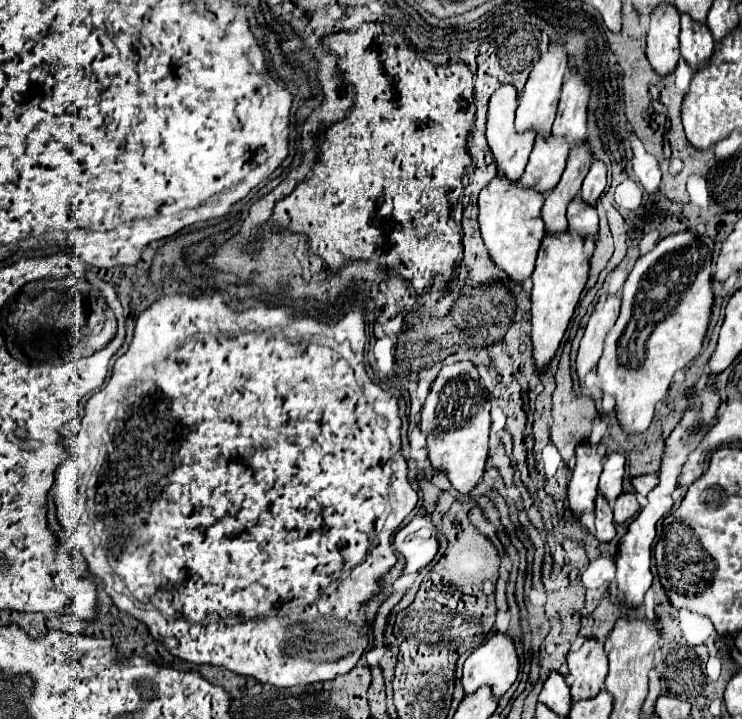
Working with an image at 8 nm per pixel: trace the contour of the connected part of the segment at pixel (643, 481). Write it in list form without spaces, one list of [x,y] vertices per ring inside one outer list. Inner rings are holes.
[[[641,475],[641,477],[633,479],[633,487],[635,487],[637,495],[647,495],[651,489],[657,487],[657,483],[659,483],[657,475]]]

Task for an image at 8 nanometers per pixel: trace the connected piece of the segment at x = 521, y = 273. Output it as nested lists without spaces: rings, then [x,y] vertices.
[[[497,175],[479,195],[479,225],[485,247],[493,263],[517,283],[523,283],[535,269],[539,243],[545,235],[545,223],[541,219],[543,203],[543,193],[527,189],[519,183],[519,179],[511,181],[505,175]]]

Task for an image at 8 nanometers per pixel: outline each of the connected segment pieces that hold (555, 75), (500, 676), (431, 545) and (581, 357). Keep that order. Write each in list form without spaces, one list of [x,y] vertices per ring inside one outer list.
[[[553,43],[553,45],[549,45],[549,49],[545,53],[541,53],[539,61],[535,63],[535,67],[525,83],[523,95],[519,97],[519,109],[517,109],[517,117],[515,117],[515,127],[519,133],[533,129],[535,133],[547,135],[551,131],[551,125],[557,115],[561,83],[567,73],[567,61],[569,61],[567,47],[563,47],[561,43]]]
[[[497,633],[467,657],[463,665],[463,689],[469,695],[489,683],[493,695],[501,697],[515,683],[517,675],[519,655],[515,643],[507,633]]]
[[[417,513],[417,517],[413,517],[413,521],[395,535],[393,545],[407,561],[405,573],[417,573],[427,563],[431,563],[439,551],[437,527],[433,525],[431,515]]]
[[[609,295],[607,301],[603,303],[603,307],[595,309],[593,315],[589,317],[589,323],[585,327],[585,335],[581,339],[581,347],[577,353],[577,373],[579,373],[581,381],[599,363],[605,337],[617,321],[619,307],[621,307],[619,295]]]

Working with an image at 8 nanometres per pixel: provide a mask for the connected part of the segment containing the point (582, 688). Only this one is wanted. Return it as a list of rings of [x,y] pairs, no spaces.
[[[595,637],[585,639],[577,651],[567,653],[567,665],[573,677],[573,703],[595,697],[607,677],[607,653],[603,641]]]

